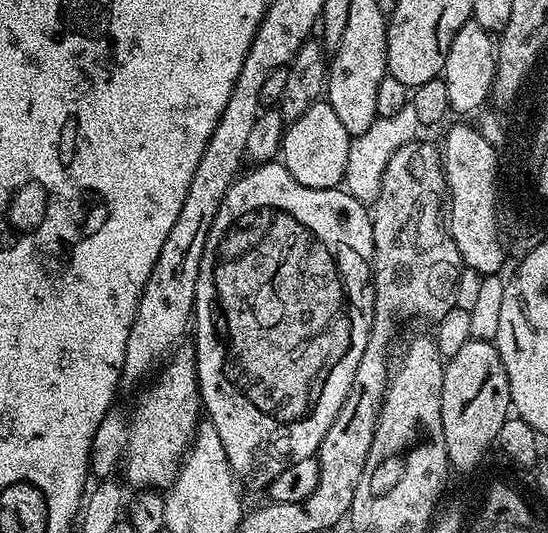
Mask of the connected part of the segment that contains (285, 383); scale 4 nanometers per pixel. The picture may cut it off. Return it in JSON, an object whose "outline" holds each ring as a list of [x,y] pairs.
{"outline":[[[283,163],[258,164],[248,171],[232,183],[226,198],[222,198],[214,226],[210,226],[210,238],[206,238],[206,250],[202,250],[194,305],[194,351],[200,403],[214,430],[218,430],[218,438],[222,438],[230,466],[241,481],[267,486],[289,462],[315,456],[319,452],[322,438],[326,438],[326,430],[330,430],[330,422],[338,418],[338,410],[342,410],[342,402],[346,402],[346,394],[350,394],[354,370],[358,370],[362,350],[366,350],[372,329],[376,293],[372,289],[372,217],[369,209],[343,187],[310,190],[294,182],[290,170],[286,170]]]}

